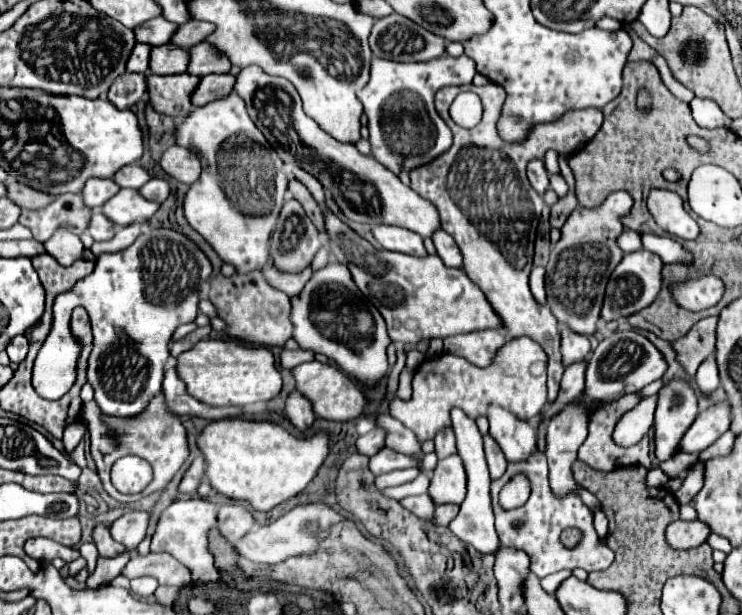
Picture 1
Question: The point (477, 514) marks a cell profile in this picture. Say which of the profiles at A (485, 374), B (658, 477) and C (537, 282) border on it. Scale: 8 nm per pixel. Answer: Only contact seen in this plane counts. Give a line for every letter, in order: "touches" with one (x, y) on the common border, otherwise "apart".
A: touches (462, 411)
B: apart
C: apart

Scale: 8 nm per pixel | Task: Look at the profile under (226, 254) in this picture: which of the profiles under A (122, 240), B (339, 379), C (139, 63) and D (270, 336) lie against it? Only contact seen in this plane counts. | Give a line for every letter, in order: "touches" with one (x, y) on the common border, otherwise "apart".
A: apart
B: apart
C: apart
D: touches (248, 272)

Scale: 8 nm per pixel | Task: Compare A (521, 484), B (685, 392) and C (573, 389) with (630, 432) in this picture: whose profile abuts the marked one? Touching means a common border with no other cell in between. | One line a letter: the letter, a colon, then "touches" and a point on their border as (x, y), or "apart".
A: apart
B: touches (654, 410)
C: apart

